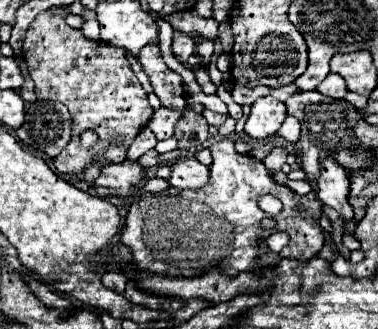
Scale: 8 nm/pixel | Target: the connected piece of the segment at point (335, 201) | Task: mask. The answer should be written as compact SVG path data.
M325 160L321 164L321 174L315 182L315 192L321 198L323 204L335 208L345 222L353 218L353 208L347 200L349 194L349 178L341 164L335 164L335 160Z

